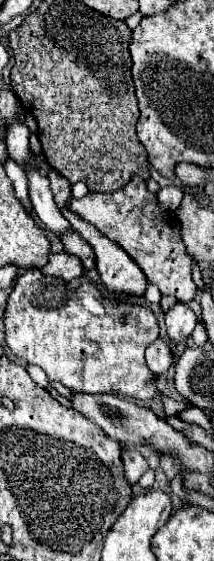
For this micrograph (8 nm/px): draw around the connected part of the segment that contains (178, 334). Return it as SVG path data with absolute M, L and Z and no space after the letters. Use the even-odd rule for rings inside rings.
M177 302L165 312L165 324L167 324L169 340L173 344L177 344L179 340L191 336L193 328L197 326L197 316L193 314L193 310L187 304Z

